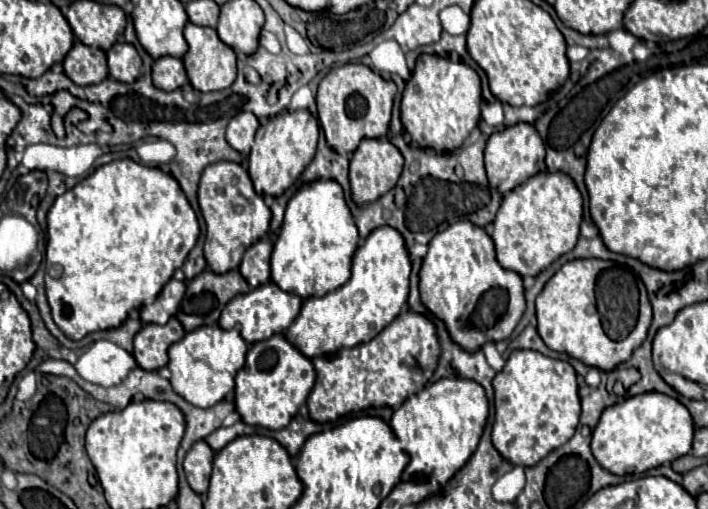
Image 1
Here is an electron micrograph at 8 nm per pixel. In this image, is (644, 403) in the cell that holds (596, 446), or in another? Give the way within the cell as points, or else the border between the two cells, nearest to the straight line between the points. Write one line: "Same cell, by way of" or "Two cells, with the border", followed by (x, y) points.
Same cell, by way of (608, 432), (641, 424)

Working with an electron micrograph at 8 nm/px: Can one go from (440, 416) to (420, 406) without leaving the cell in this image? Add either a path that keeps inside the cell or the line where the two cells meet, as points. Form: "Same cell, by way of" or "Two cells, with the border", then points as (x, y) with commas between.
Same cell, by way of (429, 416)

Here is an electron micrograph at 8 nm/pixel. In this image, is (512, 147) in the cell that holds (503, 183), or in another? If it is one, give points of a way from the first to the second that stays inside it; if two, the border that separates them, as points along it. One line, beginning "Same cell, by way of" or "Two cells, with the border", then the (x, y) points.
Same cell, by way of (512, 177)

